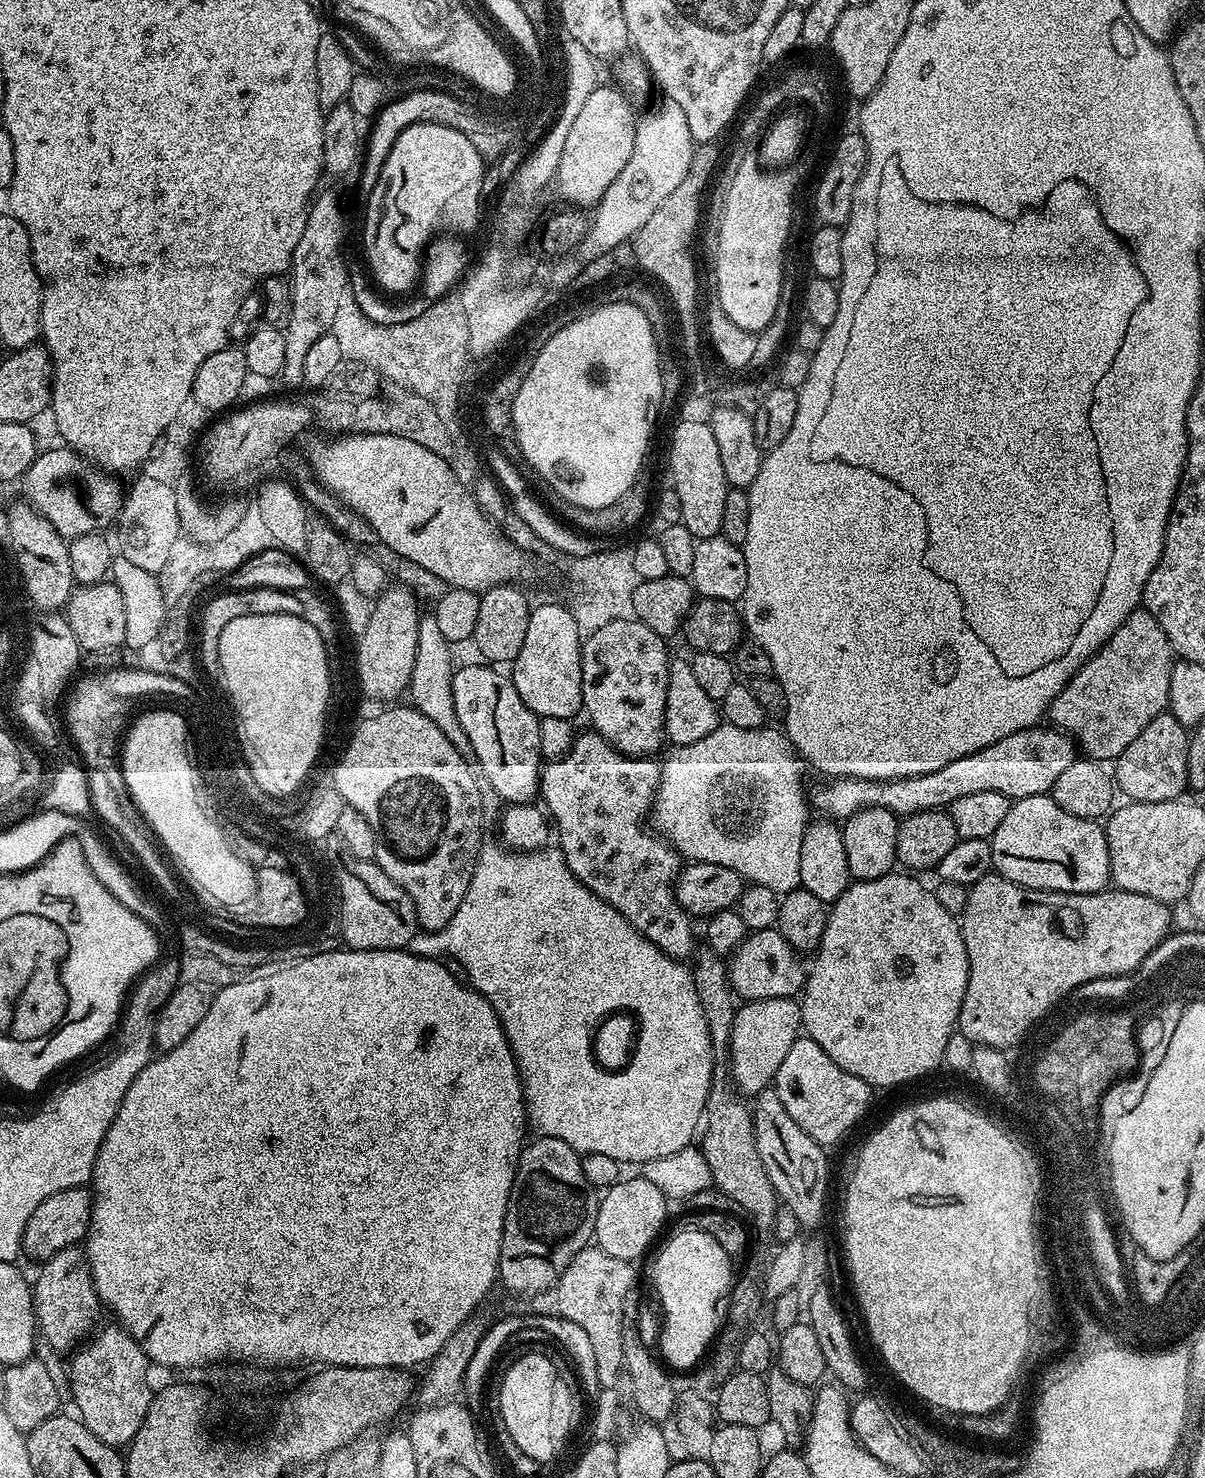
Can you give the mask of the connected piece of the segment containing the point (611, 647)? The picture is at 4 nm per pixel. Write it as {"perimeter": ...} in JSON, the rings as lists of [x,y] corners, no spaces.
{"perimeter":[[[635,618],[626,620],[610,620],[608,624],[602,626],[598,630],[594,630],[592,634],[583,641],[580,649],[580,657],[582,658],[582,698],[584,699],[583,711],[588,712],[588,716],[592,719],[591,727],[600,733],[603,740],[607,740],[612,747],[618,749],[619,752],[626,756],[635,756],[637,758],[648,758],[660,748],[660,743],[665,743],[664,734],[664,715],[666,714],[666,690],[668,689],[668,665],[670,663],[670,655],[668,656],[668,648],[665,637],[654,634],[654,630],[650,630],[650,626],[646,626],[642,621]]]}

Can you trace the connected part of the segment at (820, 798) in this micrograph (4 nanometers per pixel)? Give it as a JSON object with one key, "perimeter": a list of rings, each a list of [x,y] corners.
{"perimeter":[[[1044,727],[1018,730],[994,742],[994,746],[986,746],[966,758],[942,766],[942,770],[934,770],[934,774],[886,781],[833,779],[817,794],[816,808],[825,817],[843,822],[863,808],[885,808],[903,818],[912,812],[947,809],[958,798],[966,798],[966,794],[997,792],[1018,801],[1027,796],[1051,793],[1061,773],[1078,759],[1078,748],[1072,737],[1063,731]]]}

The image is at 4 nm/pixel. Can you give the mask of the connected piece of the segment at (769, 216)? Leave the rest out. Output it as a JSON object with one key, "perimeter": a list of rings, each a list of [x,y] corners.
{"perimeter":[[[752,154],[746,157],[742,166],[738,166],[738,174],[734,174],[734,178],[727,181],[724,213],[720,221],[716,248],[716,301],[722,302],[722,310],[726,310],[730,322],[734,322],[734,326],[742,326],[742,330],[763,333],[763,328],[771,326],[772,319],[780,308],[780,295],[784,292],[784,247],[787,246],[788,235],[792,232],[790,218],[794,215],[794,208],[786,206],[791,192],[784,170],[769,170]]]}

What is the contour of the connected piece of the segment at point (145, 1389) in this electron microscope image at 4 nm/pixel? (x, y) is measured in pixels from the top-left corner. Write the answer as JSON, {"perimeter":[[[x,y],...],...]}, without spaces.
{"perimeter":[[[112,1322],[109,1328],[102,1328],[71,1353],[72,1365],[68,1368],[68,1376],[72,1379],[72,1400],[80,1411],[77,1412],[78,1419],[88,1427],[90,1434],[94,1434],[94,1438],[120,1450],[131,1444],[134,1434],[138,1434],[138,1428],[146,1418],[146,1410],[150,1410],[154,1388],[148,1385],[149,1358],[138,1341],[119,1323]]]}

